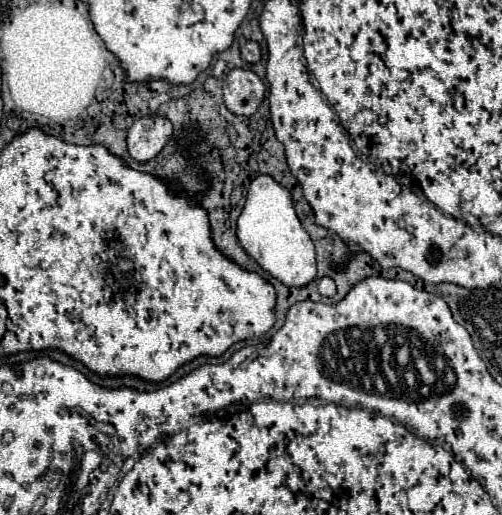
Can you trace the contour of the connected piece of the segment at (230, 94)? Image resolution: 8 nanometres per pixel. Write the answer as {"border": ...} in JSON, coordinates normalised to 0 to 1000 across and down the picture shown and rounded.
{"border":[[[468,132],[452,144],[444,159],[448,206],[464,221],[500,225],[524,198],[528,167],[516,148],[496,132]]]}

